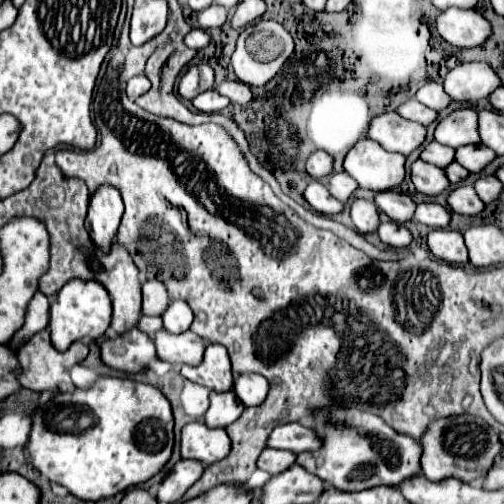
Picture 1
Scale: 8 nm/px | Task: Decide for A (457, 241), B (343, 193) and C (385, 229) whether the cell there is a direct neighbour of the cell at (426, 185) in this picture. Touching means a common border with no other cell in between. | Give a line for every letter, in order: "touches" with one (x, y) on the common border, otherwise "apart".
A: apart
B: apart
C: apart

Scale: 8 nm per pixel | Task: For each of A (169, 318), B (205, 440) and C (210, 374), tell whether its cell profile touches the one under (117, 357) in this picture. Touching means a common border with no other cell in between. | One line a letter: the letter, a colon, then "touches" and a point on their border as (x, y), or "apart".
A: apart
B: apart
C: apart

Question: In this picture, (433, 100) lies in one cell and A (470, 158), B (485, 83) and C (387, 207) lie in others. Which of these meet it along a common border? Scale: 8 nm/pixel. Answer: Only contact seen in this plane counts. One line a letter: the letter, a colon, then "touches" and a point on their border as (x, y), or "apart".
A: apart
B: touches (446, 91)
C: apart

